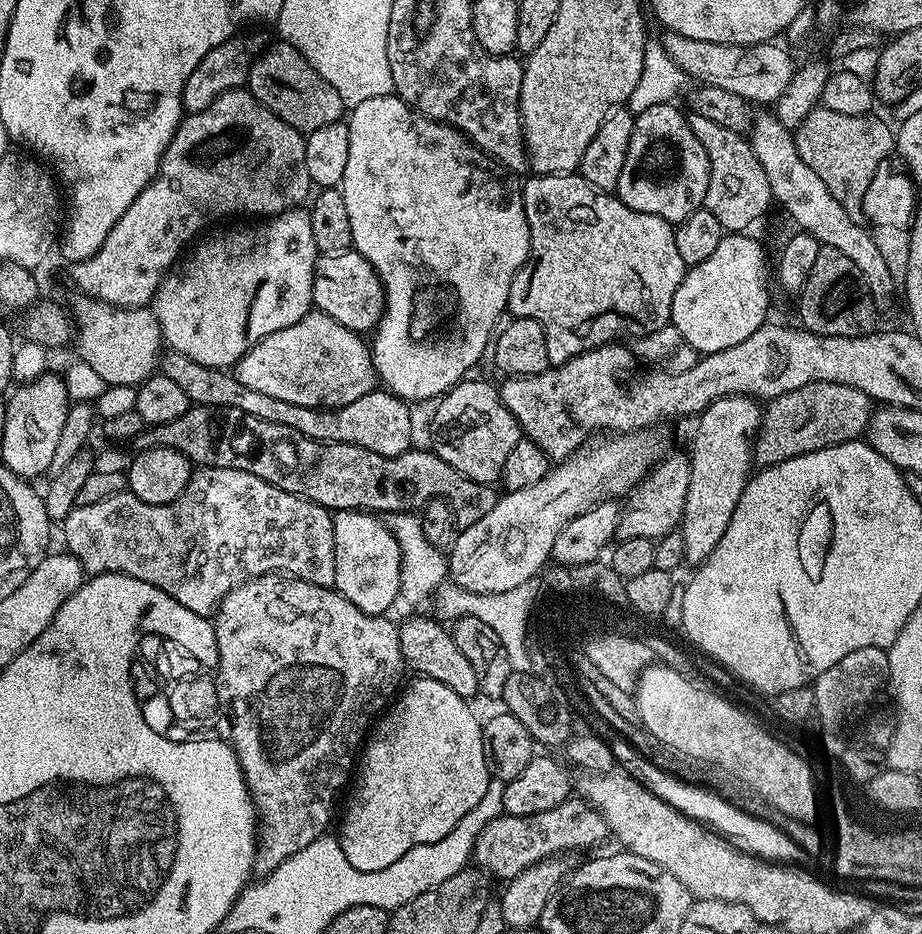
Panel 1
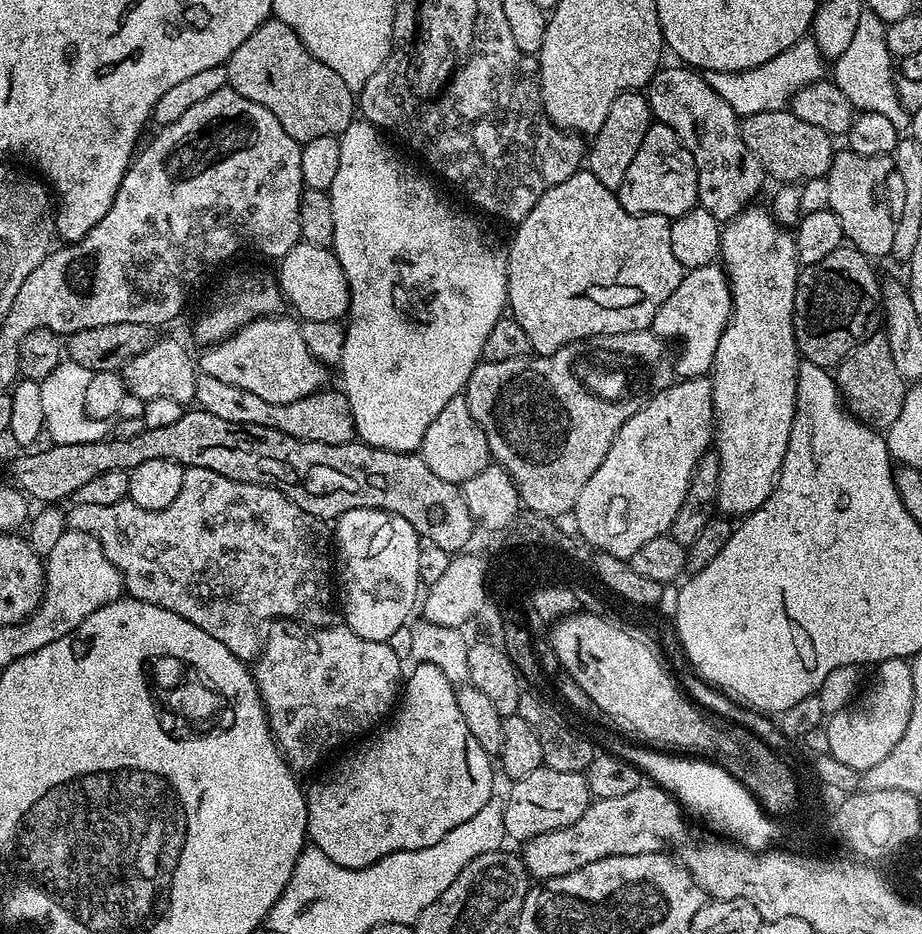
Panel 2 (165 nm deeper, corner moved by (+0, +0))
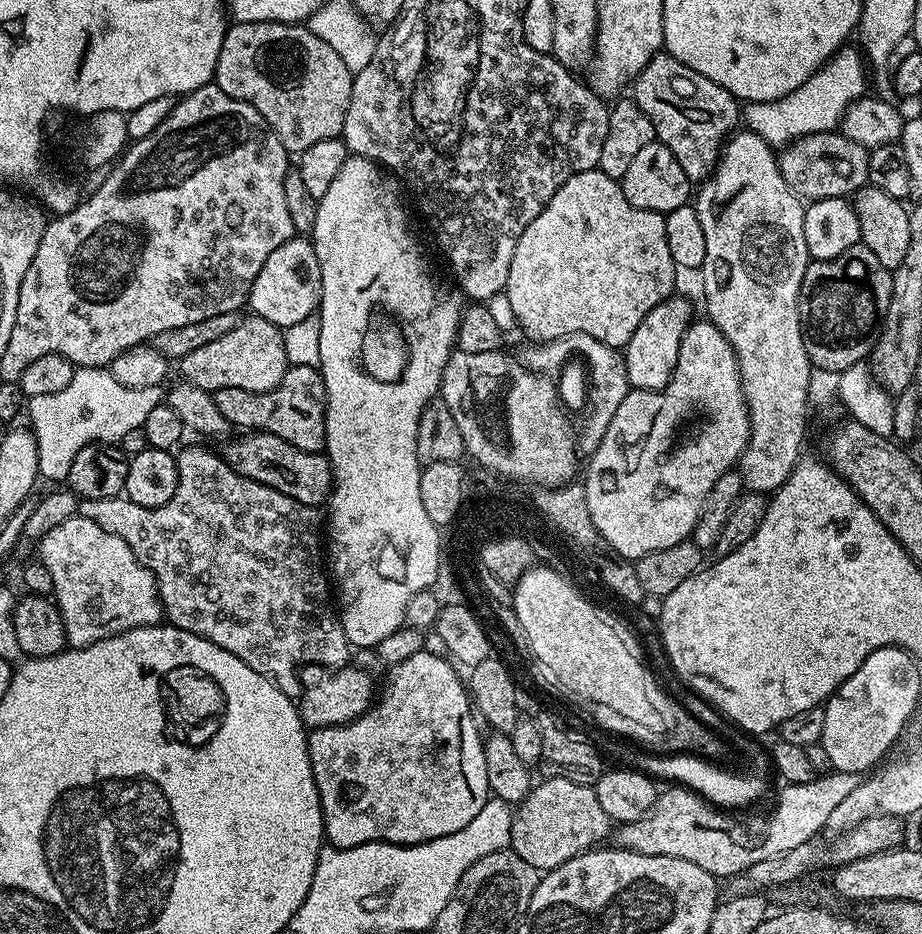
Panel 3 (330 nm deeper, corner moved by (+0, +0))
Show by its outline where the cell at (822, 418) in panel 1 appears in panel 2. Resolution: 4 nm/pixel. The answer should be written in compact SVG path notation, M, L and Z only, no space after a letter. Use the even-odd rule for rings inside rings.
M869 335L868 339L862 341L850 354L846 354L846 358L836 365L834 375L844 407L863 424L877 430L887 430L894 418L902 414L906 381L894 366L894 358L884 335Z

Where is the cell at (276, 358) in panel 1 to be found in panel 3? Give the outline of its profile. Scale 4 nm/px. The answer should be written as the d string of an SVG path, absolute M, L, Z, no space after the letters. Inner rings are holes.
M248 314L248 317L241 319L234 326L234 330L229 330L226 334L222 334L222 338L218 338L215 342L210 342L200 349L186 354L186 358L182 358L178 362L178 368L187 383L198 386L207 392L217 392L220 388L237 388L238 390L250 390L251 392L269 392L274 390L274 386L278 386L278 382L282 382L282 378L289 370L289 362L286 356L286 350L283 348L284 333L280 327L274 322L266 322L266 318L255 314Z

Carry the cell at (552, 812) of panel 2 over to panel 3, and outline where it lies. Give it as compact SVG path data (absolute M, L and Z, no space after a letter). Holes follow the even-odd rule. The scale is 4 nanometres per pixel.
M552 774L549 777L549 780L544 780L541 784L539 781L529 792L528 797L520 801L512 817L510 830L511 851L516 852L518 858L522 858L522 862L530 862L530 866L534 866L541 874L562 866L562 862L570 862L570 858L580 856L593 846L599 845L603 841L600 839L607 834L610 827L606 810L602 810L602 805L596 797L595 787L567 780L559 774Z

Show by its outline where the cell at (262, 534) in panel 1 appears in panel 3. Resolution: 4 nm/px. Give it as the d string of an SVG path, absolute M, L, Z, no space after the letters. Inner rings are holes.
M208 448L186 449L184 453L176 456L176 465L178 466L178 490L174 490L174 498L170 498L170 502L166 502L166 506L143 508L135 504L133 500L119 495L110 498L80 500L79 515L90 518L90 522L98 522L98 526L102 526L102 530L122 538L122 542L126 542L126 546L130 546L130 550L134 552L134 558L138 558L138 562L156 576L156 588L160 592L162 612L167 623L187 632L204 636L210 642L222 646L222 650L230 650L230 654L234 654L234 658L242 658L242 662L246 662L246 666L250 666L250 670L258 670L258 674L262 674L262 678L274 682L274 686L278 686L278 690L282 694L286 694L289 698L299 697L302 683L300 684L299 678L296 677L296 671L303 664L321 664L321 669L324 670L345 667L349 663L350 645L344 628L340 625L338 608L334 603L334 592L330 587L330 576L326 571L325 557L324 560L320 557L322 520L321 517L320 520L316 517L317 509L298 502L270 486L262 486L258 482L238 474L229 464L225 463L221 455L216 453L215 456Z

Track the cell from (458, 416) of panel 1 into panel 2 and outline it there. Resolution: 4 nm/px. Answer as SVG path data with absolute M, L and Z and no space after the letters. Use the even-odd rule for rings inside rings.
M463 395L450 398L450 402L442 406L442 414L438 414L434 422L430 422L418 452L424 457L426 466L430 466L434 474L438 474L438 478L457 486L462 486L467 480L474 478L474 474L482 474L482 470L486 470L492 460L486 434L482 426L474 420L474 414L470 414L470 406Z

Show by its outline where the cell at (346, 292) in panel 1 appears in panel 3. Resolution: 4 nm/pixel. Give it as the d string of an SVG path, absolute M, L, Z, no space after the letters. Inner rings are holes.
M293 238L282 242L282 246L262 262L262 270L258 270L258 278L254 278L254 286L248 291L247 307L283 330L307 316L317 315L321 290L322 274L318 270L318 254L314 254L311 239Z

